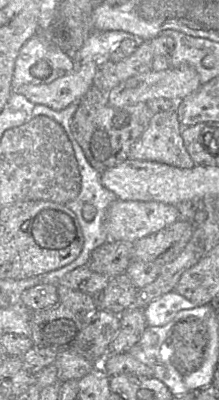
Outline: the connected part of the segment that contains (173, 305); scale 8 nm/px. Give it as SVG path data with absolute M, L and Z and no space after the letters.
M171 291L145 306L144 314L148 326L164 326L174 318L177 312L197 306L200 304L186 299L176 291Z

